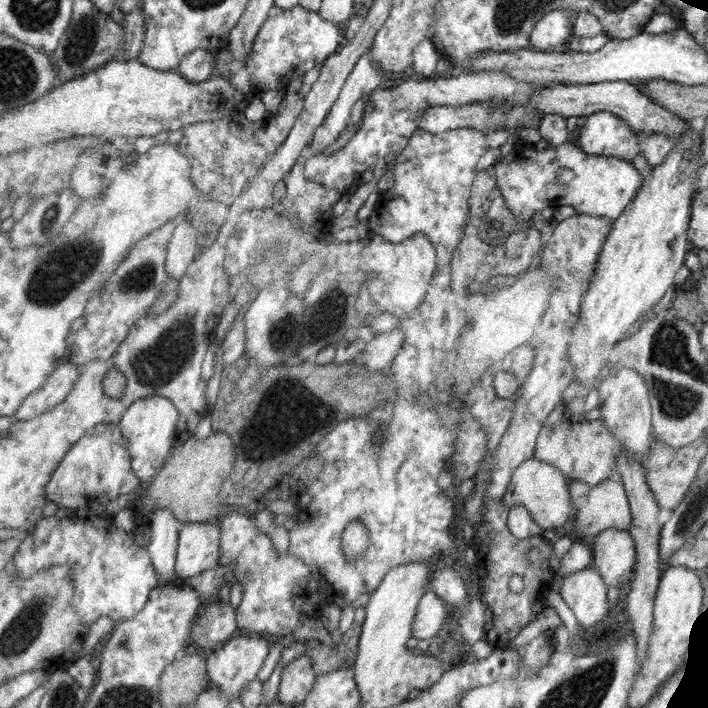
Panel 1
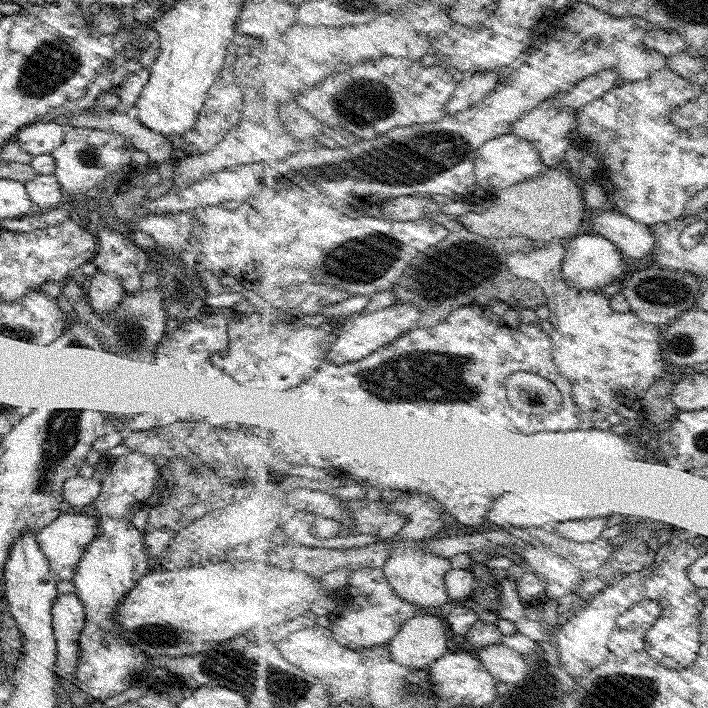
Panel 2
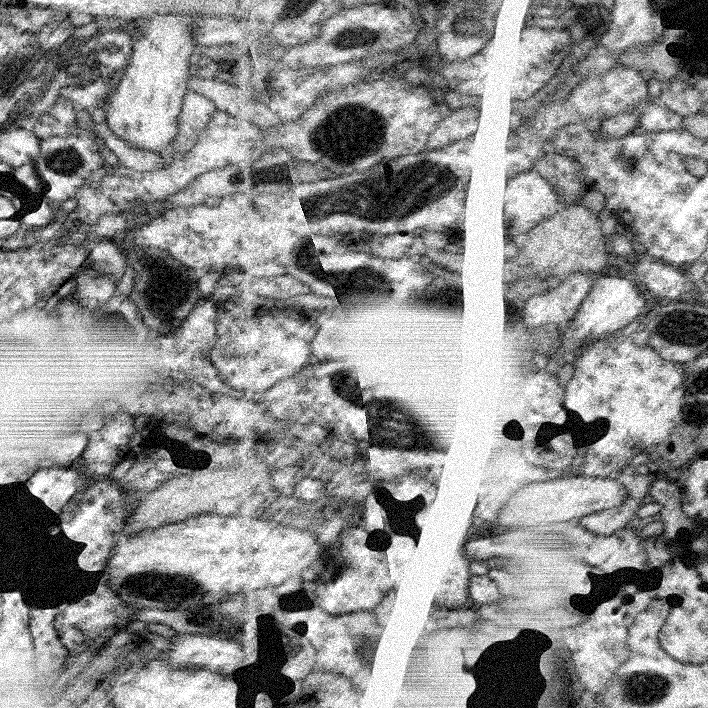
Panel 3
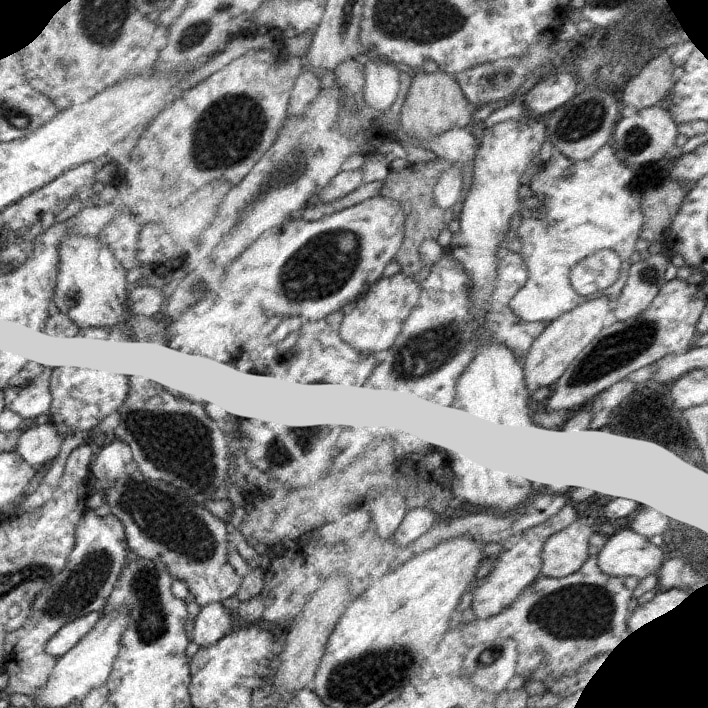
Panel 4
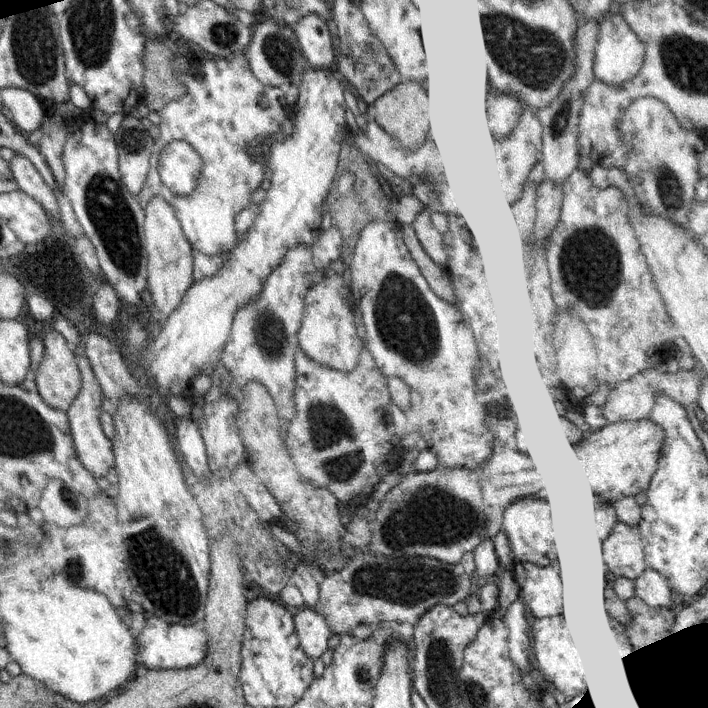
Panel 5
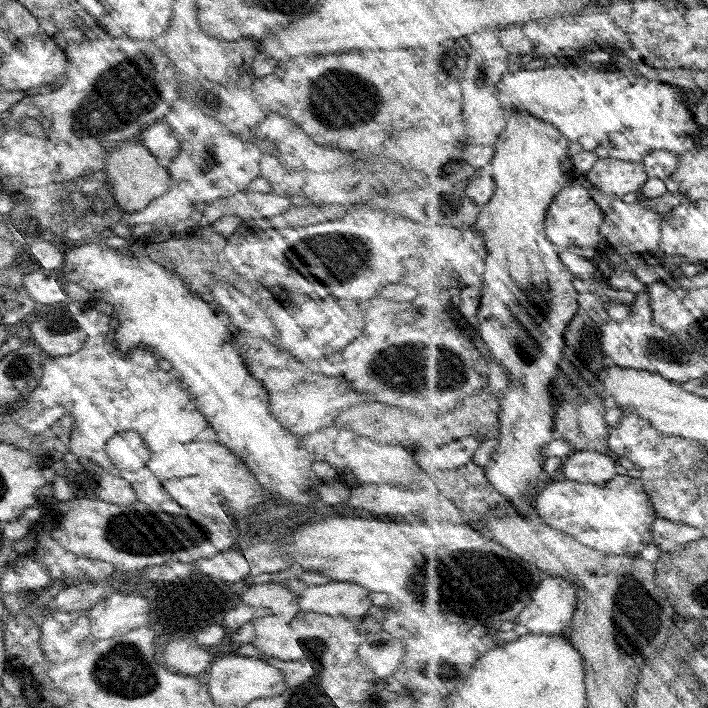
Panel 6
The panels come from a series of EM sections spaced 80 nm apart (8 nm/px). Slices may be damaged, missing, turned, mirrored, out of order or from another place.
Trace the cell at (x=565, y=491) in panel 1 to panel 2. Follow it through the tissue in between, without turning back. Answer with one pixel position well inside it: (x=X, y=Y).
(x=417, y=574)

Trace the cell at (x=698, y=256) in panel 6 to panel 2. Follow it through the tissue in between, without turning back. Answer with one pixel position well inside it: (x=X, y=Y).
(x=2, y=199)

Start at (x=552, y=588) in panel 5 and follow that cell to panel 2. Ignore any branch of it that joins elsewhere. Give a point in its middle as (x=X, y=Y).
(x=43, y=191)

